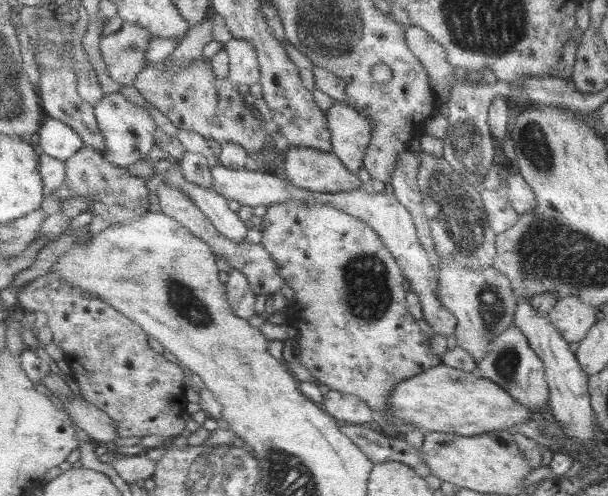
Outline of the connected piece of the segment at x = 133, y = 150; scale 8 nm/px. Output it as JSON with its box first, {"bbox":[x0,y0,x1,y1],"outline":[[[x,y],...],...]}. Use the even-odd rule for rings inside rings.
{"bbox":[96,92,158,169],"outline":[[[118,92],[103,95],[103,100],[96,106],[96,113],[108,148],[103,154],[113,164],[130,169],[137,161],[149,158],[157,144],[155,132],[158,129],[149,109],[131,102],[127,96]]]}

